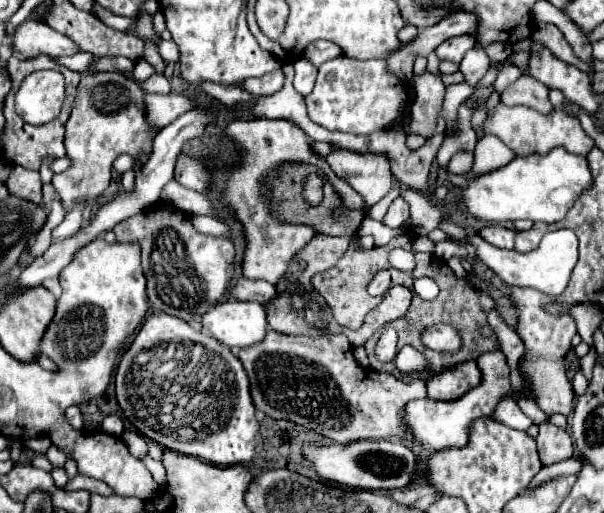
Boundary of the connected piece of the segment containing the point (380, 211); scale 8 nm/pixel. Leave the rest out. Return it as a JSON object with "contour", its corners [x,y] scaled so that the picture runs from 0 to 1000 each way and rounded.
{"contour":[[[649,366],[637,384],[634,384],[626,396],[613,405],[608,423],[618,429],[631,429],[639,417],[649,392],[661,382],[662,368]]]}

